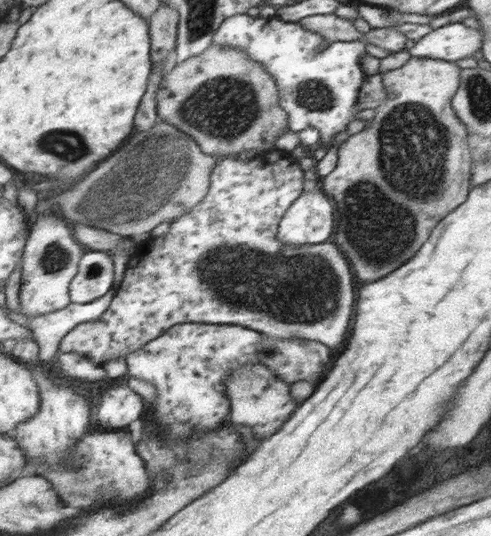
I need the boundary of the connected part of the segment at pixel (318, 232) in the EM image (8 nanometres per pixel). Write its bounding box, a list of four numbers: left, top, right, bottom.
[278,188,335,246]

